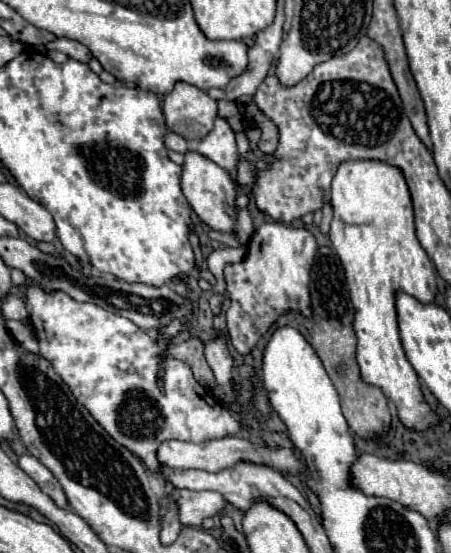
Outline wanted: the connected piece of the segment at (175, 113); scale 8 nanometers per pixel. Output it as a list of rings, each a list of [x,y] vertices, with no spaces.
[[[176,84],[162,102],[168,130],[186,140],[202,140],[214,126],[216,100],[192,84]]]

